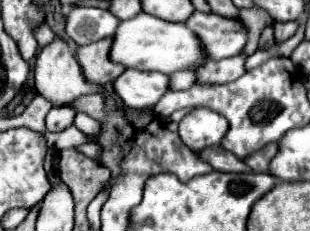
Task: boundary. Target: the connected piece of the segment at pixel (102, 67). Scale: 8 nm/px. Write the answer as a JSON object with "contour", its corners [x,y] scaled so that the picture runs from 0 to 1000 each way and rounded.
{"contour":[[[329,165],[323,182],[297,182],[252,208],[245,242],[277,346],[335,372],[348,355],[368,355],[400,312],[400,286],[348,251],[348,208],[361,208],[361,165]]]}

